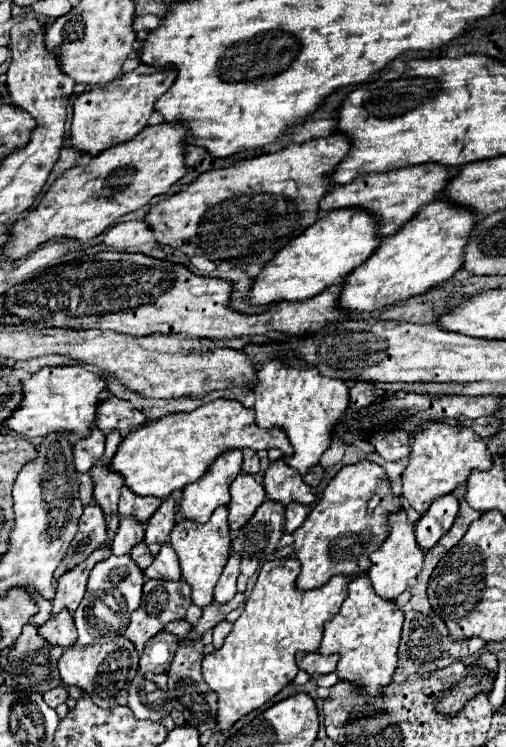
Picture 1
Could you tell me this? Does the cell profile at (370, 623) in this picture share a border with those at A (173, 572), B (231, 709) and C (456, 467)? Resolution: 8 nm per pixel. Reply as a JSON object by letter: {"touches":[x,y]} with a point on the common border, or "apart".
{"A":"apart","B":{"touches":[335,614]},"C":"apart"}

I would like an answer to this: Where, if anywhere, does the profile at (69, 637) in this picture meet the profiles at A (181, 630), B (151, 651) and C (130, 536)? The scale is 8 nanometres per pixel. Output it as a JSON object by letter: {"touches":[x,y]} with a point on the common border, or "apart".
{"A":"apart","B":"apart","C":"apart"}

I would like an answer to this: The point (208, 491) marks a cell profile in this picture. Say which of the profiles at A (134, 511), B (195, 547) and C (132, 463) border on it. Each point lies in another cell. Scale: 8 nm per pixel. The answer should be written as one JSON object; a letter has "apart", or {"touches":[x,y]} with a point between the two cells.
{"A":"apart","B":{"touches":[209,516]},"C":{"touches":[211,464]}}

